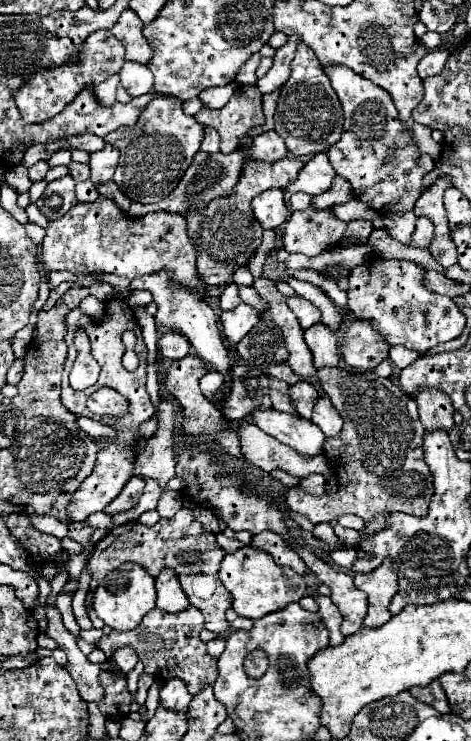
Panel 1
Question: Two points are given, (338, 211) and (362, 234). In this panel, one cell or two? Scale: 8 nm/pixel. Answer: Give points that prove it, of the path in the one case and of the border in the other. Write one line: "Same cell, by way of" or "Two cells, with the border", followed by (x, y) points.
Two cells, with the border (348, 223), (351, 222), (351, 220), (358, 219), (370, 220), (372, 223)

